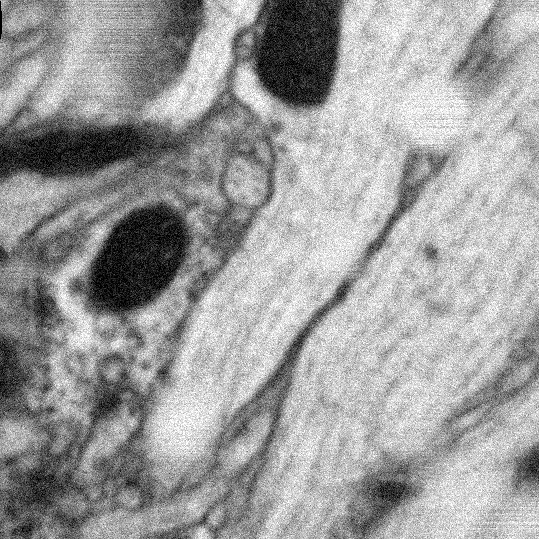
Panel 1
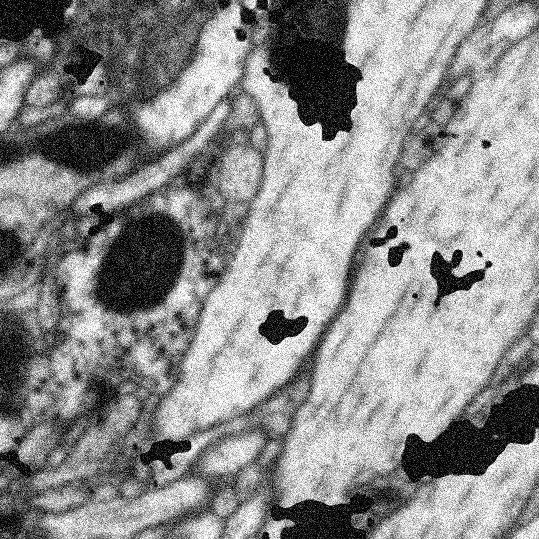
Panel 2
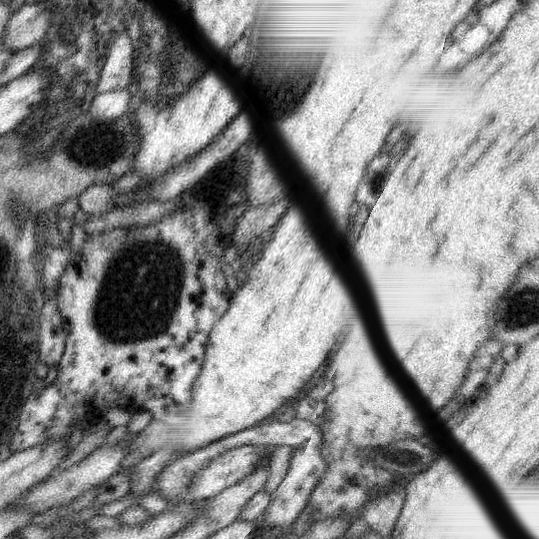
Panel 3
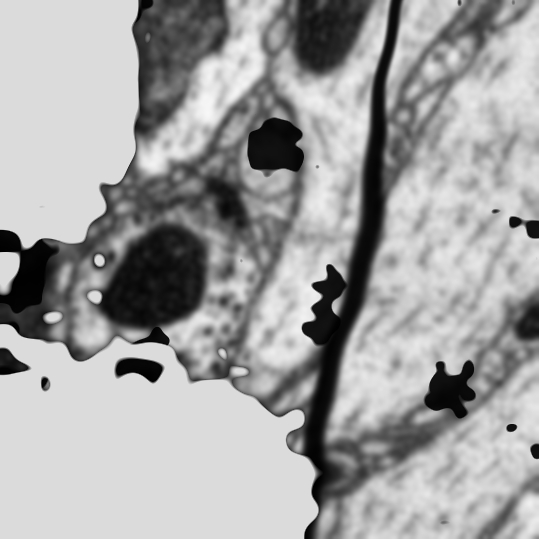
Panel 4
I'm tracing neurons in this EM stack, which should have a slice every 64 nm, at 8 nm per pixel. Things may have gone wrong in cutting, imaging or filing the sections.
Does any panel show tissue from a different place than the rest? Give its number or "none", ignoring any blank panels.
none

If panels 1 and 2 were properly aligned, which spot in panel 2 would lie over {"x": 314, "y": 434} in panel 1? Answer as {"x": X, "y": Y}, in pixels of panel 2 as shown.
{"x": 325, "y": 438}

